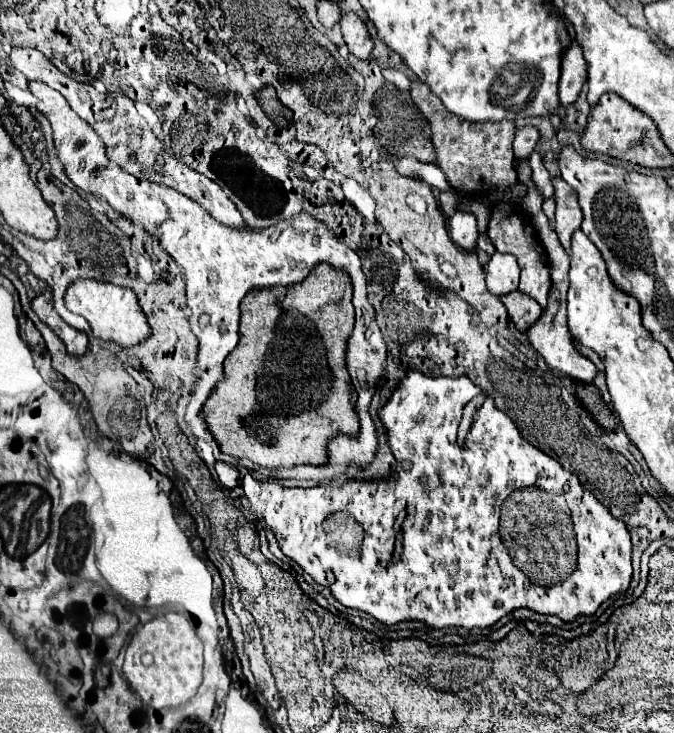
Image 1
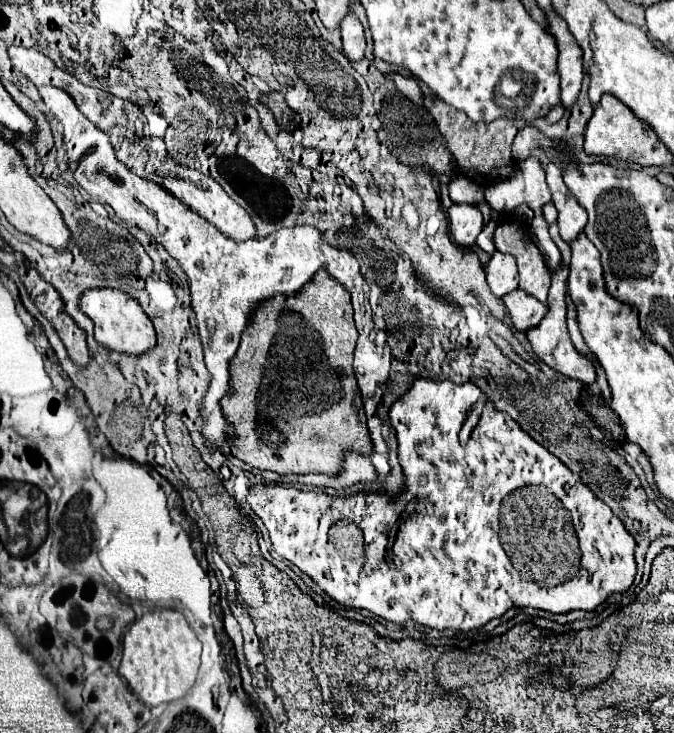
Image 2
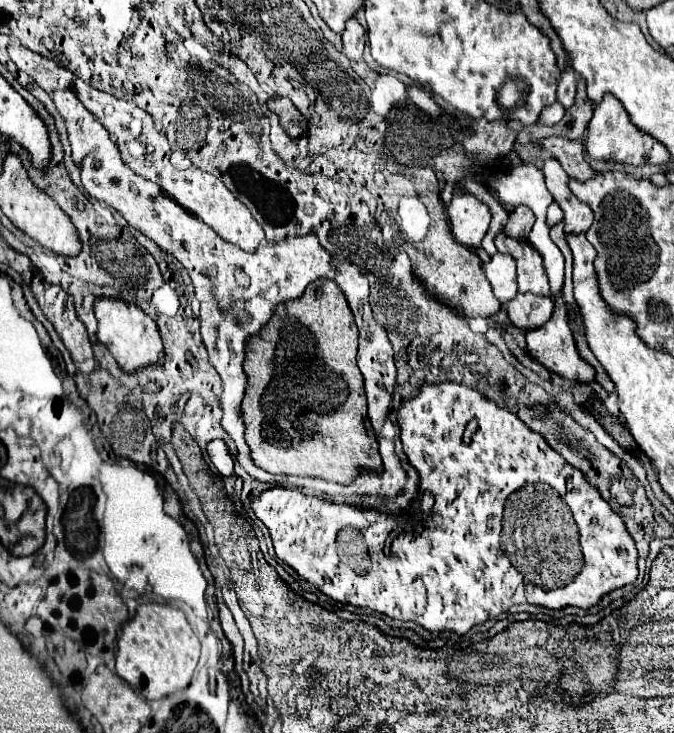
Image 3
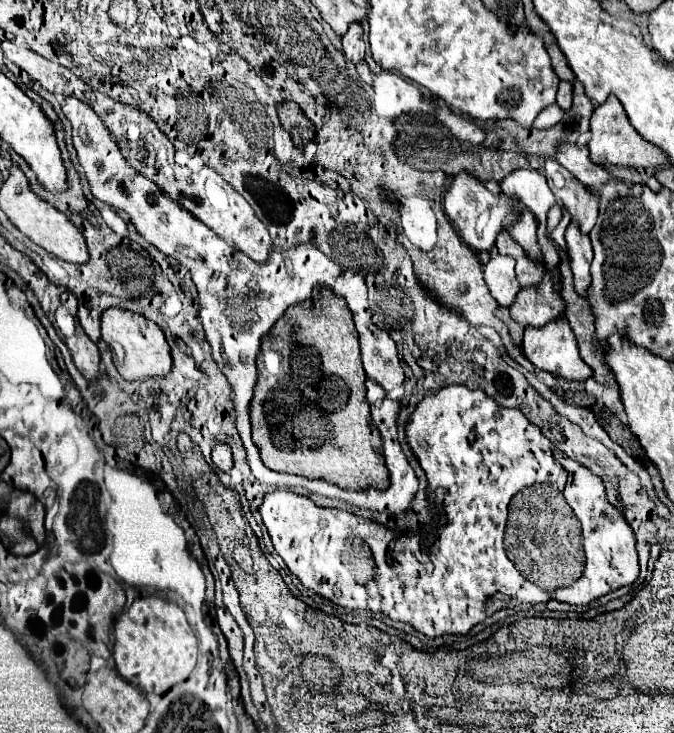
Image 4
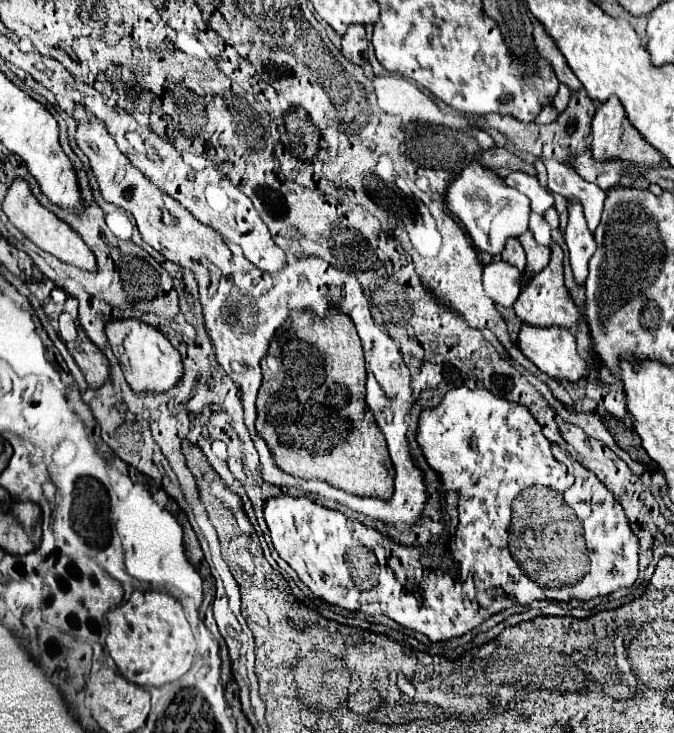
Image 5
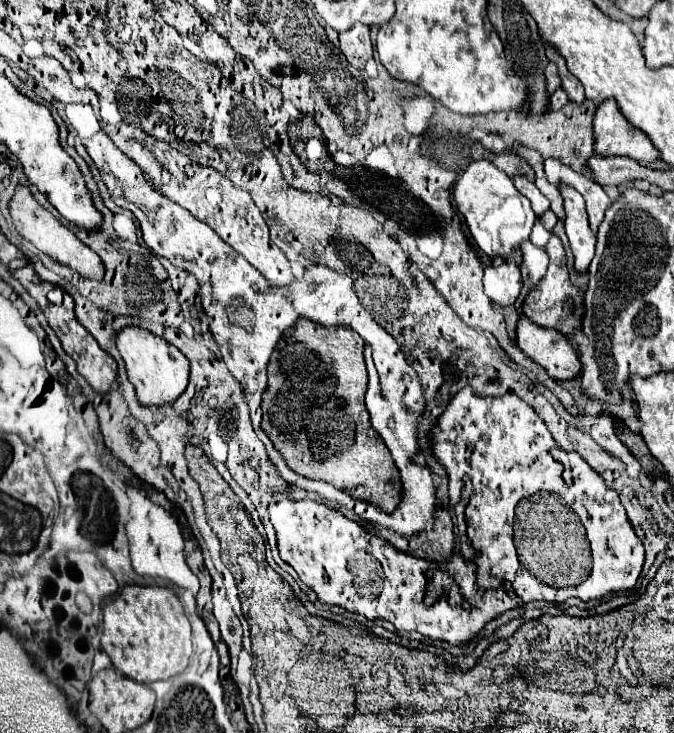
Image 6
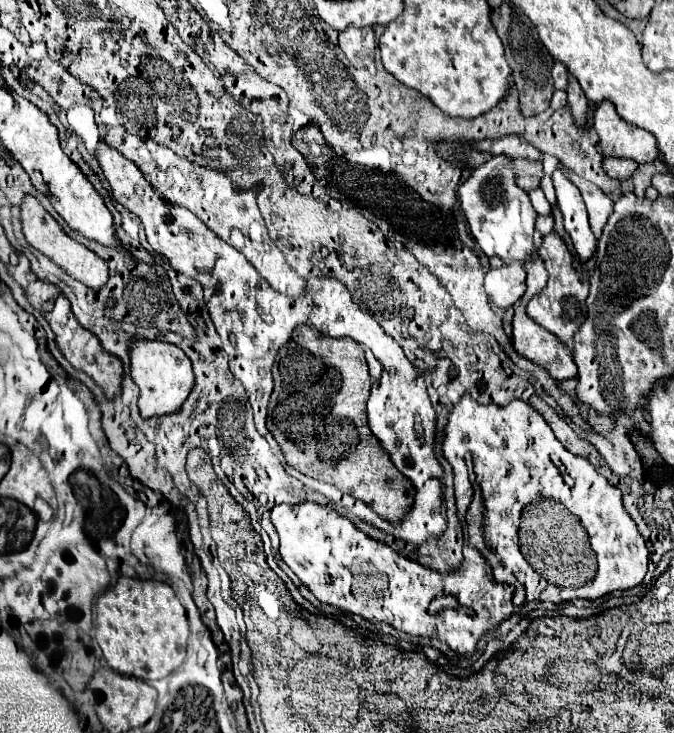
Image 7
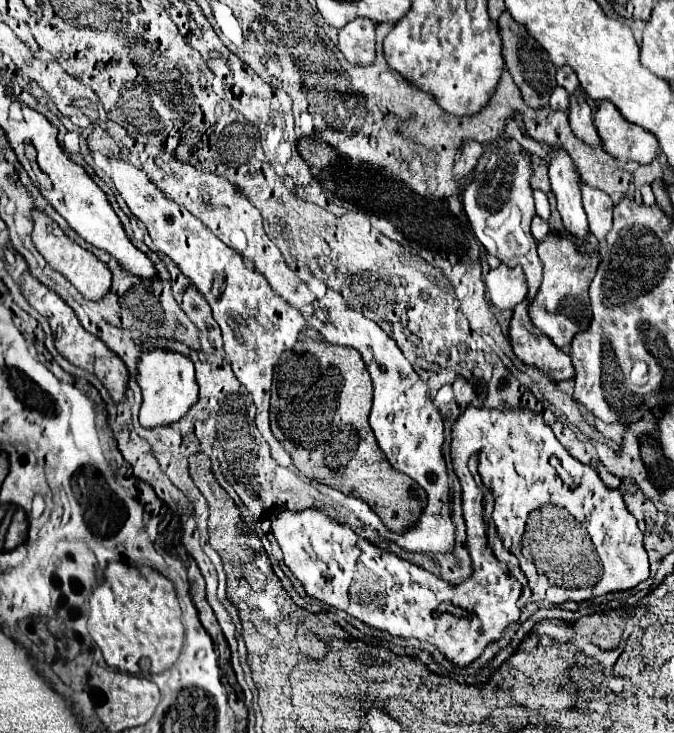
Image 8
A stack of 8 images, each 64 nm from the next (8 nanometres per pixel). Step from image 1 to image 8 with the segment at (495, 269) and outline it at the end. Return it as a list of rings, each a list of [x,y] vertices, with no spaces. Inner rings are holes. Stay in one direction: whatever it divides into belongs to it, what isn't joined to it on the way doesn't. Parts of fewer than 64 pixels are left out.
[[[500,264],[486,276],[486,292],[492,306],[498,310],[512,310],[524,300],[526,290],[524,270],[520,270],[520,266],[508,268],[506,264]]]

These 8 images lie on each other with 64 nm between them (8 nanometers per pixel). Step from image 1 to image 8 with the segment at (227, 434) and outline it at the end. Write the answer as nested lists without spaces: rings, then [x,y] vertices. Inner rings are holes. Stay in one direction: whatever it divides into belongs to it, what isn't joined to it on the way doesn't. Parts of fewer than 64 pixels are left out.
[[[308,328],[304,330],[304,334],[300,334],[296,346],[280,358],[272,384],[270,424],[276,440],[292,456],[300,476],[332,486],[342,494],[368,502],[388,530],[404,534],[420,520],[426,506],[426,492],[412,478],[396,472],[390,466],[370,428],[368,422],[370,408],[372,408],[372,380],[356,350],[332,346],[324,342],[324,338],[316,334],[316,330]]]

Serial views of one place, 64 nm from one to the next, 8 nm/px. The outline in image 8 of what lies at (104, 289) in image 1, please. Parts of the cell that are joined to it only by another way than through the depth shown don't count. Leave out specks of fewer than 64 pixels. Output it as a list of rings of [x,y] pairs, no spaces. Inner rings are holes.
[[[166,350],[146,352],[140,356],[138,370],[140,370],[138,384],[142,388],[140,424],[144,428],[172,426],[174,422],[184,418],[188,410],[198,402],[198,384],[194,378],[194,366],[182,354],[166,352]]]

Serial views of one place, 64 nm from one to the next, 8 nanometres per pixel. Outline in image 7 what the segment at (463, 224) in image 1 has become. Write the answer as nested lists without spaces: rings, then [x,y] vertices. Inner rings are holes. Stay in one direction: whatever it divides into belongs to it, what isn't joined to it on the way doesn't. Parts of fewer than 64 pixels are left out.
[[[500,154],[476,168],[472,176],[458,186],[458,196],[470,232],[486,256],[498,256],[502,262],[520,264],[536,260],[536,246],[532,242],[536,212],[528,192],[516,184],[514,158]]]

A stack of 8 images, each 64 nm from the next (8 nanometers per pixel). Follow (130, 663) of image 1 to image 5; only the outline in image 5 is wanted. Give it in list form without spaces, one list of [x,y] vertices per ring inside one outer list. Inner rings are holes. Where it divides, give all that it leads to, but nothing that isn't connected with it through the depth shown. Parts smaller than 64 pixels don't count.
[[[134,590],[134,592],[130,594],[130,598],[128,598],[126,602],[122,602],[120,606],[116,606],[114,612],[106,614],[106,618],[108,618],[108,626],[110,626],[110,632],[108,632],[108,636],[106,636],[106,648],[108,648],[108,652],[110,652],[110,656],[112,656],[112,660],[116,662],[120,674],[122,674],[124,678],[128,678],[130,682],[136,682],[136,684],[140,684],[140,686],[160,686],[160,684],[178,680],[182,674],[188,672],[188,668],[192,668],[192,666],[196,664],[196,662],[194,662],[194,658],[196,658],[196,648],[198,648],[198,642],[196,642],[197,647],[195,645],[196,634],[194,639],[190,624],[188,624],[186,616],[184,616],[184,610],[182,610],[180,602],[178,602],[176,598],[172,598],[170,594],[166,594],[166,592],[154,592],[154,590],[152,590],[152,592],[140,592],[140,590]]]

